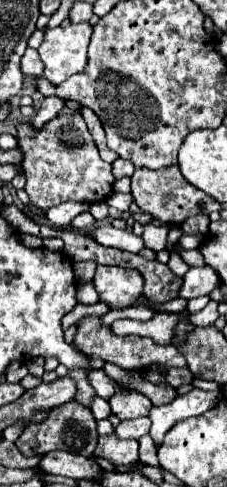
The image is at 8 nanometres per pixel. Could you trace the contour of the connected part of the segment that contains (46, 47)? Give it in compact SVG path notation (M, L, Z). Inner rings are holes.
M89 23L55 27L45 31L45 39L37 51L45 65L43 77L47 81L57 85L85 69L91 31L93 27Z

